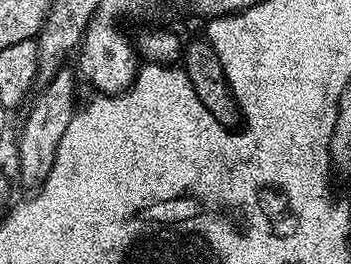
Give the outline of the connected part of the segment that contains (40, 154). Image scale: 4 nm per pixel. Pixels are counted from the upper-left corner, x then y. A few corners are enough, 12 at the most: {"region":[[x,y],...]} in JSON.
{"region":[[60,69],[34,96],[19,135],[19,175],[49,177],[75,115],[75,83]]}

